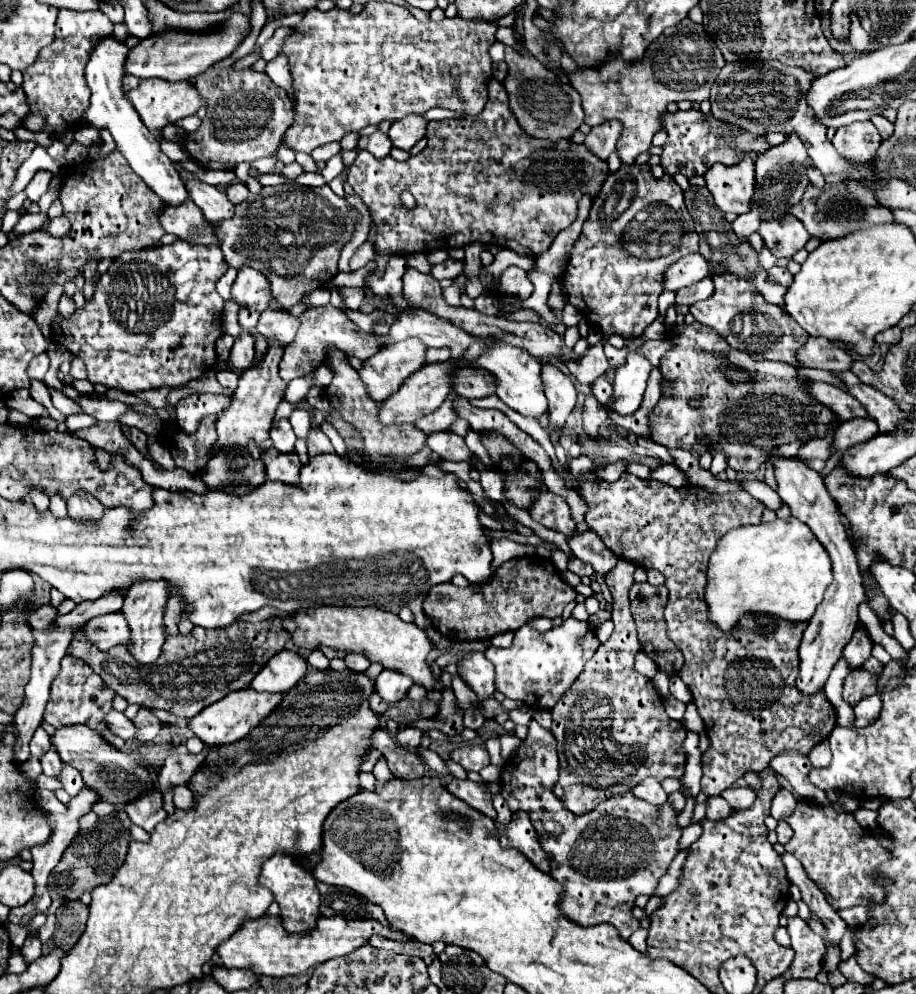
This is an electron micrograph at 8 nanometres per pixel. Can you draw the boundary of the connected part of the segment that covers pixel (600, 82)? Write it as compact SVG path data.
M682 20L676 28L666 28L666 32L650 44L646 56L638 64L626 64L620 55L615 55L599 68L570 72L561 67L561 51L557 45L546 42L544 50L548 58L568 75L572 86L582 96L584 120L588 126L598 126L610 118L624 124L624 132L616 148L622 162L632 164L640 152L650 148L652 136L662 128L662 116L670 102L702 102L710 98L710 86L718 78L726 60L722 52L708 50L708 44L704 26Z

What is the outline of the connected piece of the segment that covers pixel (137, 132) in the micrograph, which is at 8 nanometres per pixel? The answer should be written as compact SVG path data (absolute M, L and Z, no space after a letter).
M112 36L104 38L92 52L90 62L86 66L86 82L92 90L92 100L90 108L84 112L82 122L94 128L108 128L118 150L124 154L128 160L130 168L170 206L182 204L186 200L188 192L172 164L172 160L160 150L158 138L144 128L138 112L134 112L134 106L126 98L122 90L122 78L124 78L124 66L126 66L126 52L128 48L120 42L116 42Z

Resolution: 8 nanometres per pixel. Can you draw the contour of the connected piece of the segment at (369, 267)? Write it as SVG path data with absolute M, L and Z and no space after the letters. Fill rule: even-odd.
M370 261L368 264L355 272L338 272L331 280L325 283L325 288L331 290L336 286L362 287L366 275L376 268L376 262Z

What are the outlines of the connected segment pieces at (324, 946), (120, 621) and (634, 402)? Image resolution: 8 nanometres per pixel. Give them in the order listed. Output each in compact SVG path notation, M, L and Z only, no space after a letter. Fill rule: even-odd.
M342 914L334 916L320 916L312 932L308 934L290 934L282 928L280 916L260 916L260 918L248 918L242 922L242 926L220 944L216 954L220 956L220 962L226 968L242 968L252 970L254 974L262 976L292 976L302 974L308 968L314 968L330 958L350 954L358 946L366 944L372 934L388 936L394 940L406 940L404 934L394 932L392 928L382 926L380 922L368 918L368 920L348 920L342 918Z
M122 612L96 616L94 620L88 620L88 622L90 624L78 628L78 632L82 632L102 652L118 644L130 642L130 626L126 624L126 616L122 616Z
M630 352L626 356L626 364L622 364L616 370L614 378L616 402L610 406L610 410L616 410L618 414L636 412L642 402L650 370L652 364L640 352Z

